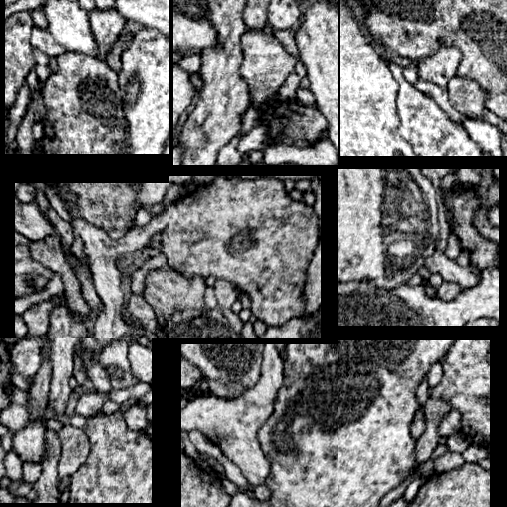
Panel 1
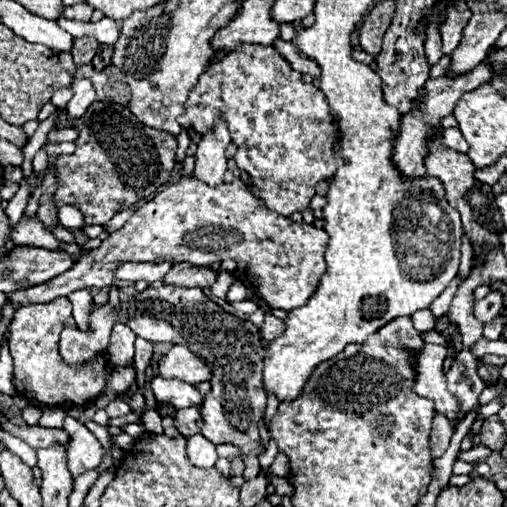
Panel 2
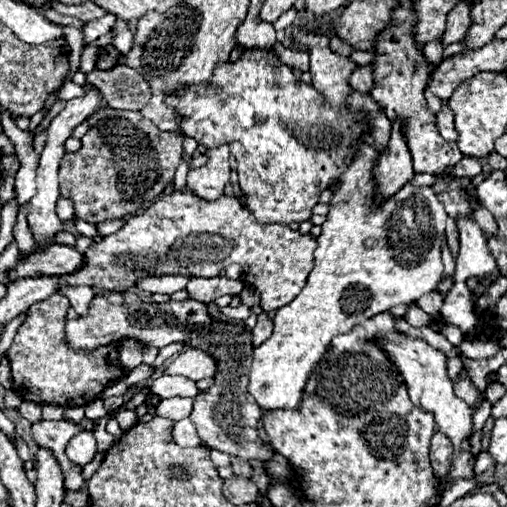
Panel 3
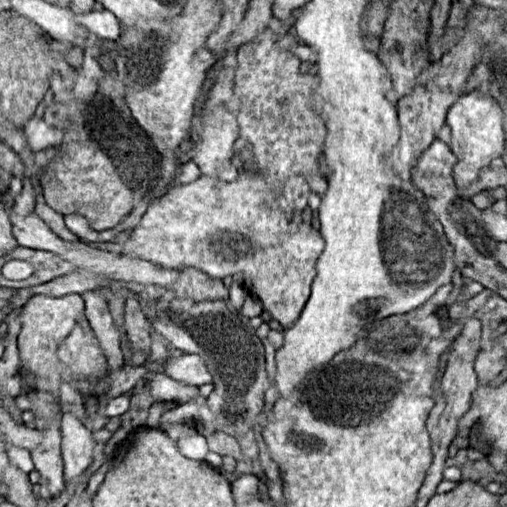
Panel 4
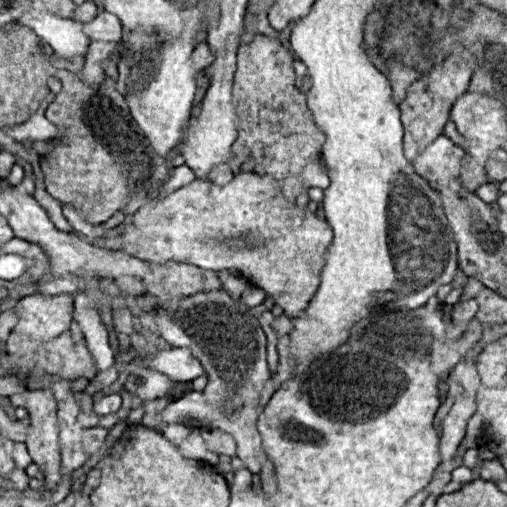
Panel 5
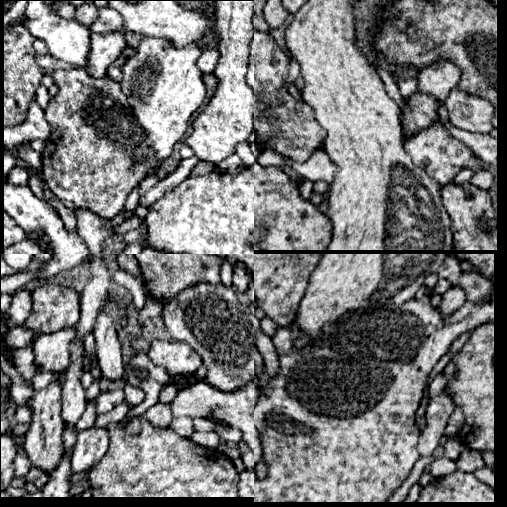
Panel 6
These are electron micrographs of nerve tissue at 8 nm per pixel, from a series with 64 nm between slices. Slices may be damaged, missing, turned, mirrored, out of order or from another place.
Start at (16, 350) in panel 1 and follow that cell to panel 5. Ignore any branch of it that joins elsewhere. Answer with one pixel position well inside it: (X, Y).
(62, 357)

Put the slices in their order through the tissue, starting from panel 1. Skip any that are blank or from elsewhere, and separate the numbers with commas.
1, 6, 5, 4, 2, 3

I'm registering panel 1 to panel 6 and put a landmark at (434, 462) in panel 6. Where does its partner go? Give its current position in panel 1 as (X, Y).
(437, 458)

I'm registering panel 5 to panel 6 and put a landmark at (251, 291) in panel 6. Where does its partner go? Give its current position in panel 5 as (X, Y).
(254, 295)

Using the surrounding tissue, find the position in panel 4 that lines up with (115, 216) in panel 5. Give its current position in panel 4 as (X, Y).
(122, 220)

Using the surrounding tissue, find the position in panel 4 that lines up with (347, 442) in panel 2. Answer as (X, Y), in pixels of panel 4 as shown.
(342, 454)

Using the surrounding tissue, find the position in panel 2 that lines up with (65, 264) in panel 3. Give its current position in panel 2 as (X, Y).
(64, 267)

